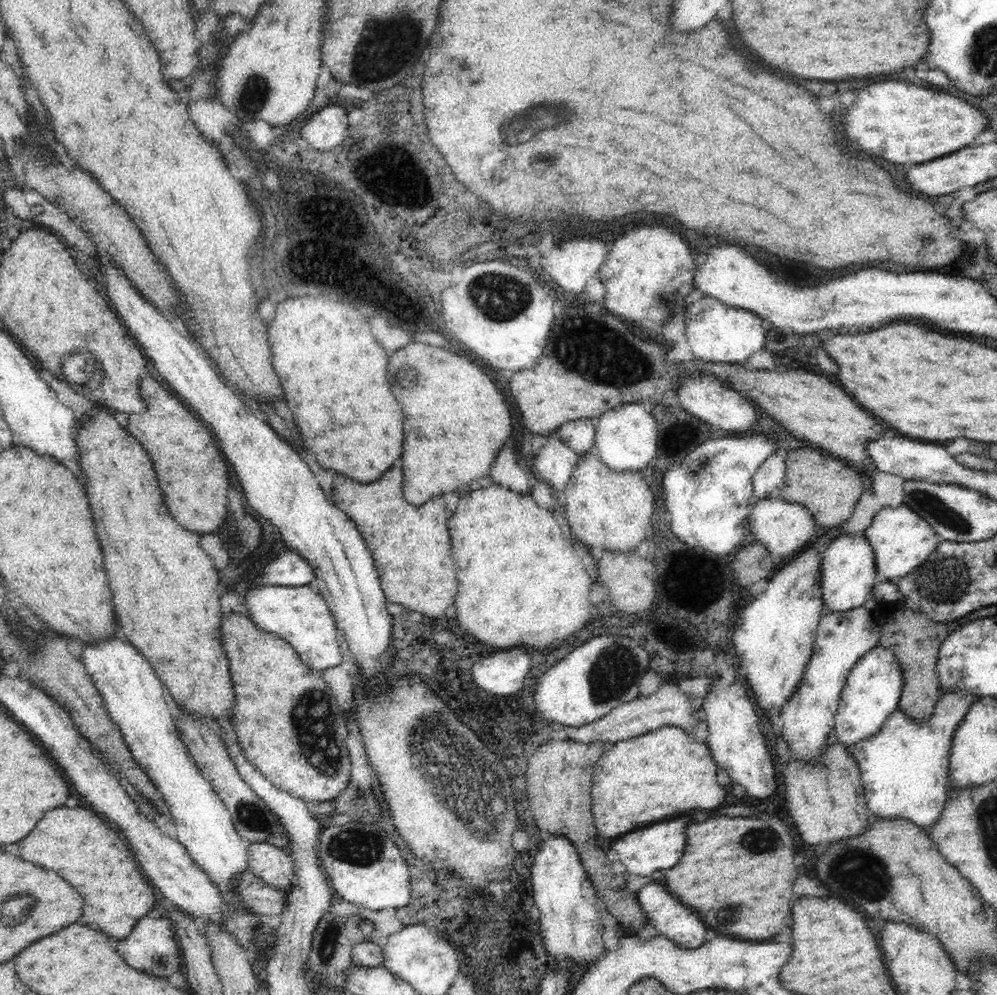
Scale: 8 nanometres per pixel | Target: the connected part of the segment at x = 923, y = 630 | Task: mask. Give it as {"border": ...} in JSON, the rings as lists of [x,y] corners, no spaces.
{"border":[[[901,600],[882,624],[882,637],[880,637],[879,645],[893,651],[902,669],[903,686],[899,708],[916,722],[928,720],[930,714],[935,712],[936,703],[941,696],[936,659],[940,645],[951,631],[949,623],[934,622],[923,612],[908,608]]]}

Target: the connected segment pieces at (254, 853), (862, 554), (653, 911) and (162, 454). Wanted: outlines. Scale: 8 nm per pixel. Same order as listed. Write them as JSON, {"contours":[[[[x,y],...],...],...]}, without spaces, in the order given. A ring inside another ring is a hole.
{"contours":[[[[269,842],[248,846],[248,869],[269,886],[289,891],[294,880],[294,864],[289,853]]],[[[840,534],[827,544],[820,569],[820,586],[824,612],[847,612],[862,606],[873,592],[877,581],[876,558],[869,540],[860,534]]],[[[662,884],[640,888],[637,901],[660,935],[667,936],[685,949],[698,948],[705,942],[708,928],[698,914],[684,908]]],[[[146,375],[140,380],[140,392],[146,404],[146,412],[130,416],[128,432],[146,448],[148,456],[154,460],[158,482],[164,492],[170,514],[174,516],[174,520],[182,528],[190,532],[196,532],[200,535],[217,532],[230,513],[226,509],[228,488],[230,488],[227,460],[222,460],[222,454],[218,452],[218,446],[214,444],[214,438],[210,436],[208,428],[190,410],[186,410],[182,406],[178,397],[174,398],[164,383]]]]}

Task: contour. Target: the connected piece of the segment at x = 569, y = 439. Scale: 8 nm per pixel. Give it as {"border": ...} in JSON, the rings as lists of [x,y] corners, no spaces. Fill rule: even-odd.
{"border":[[[599,417],[594,418],[578,418],[578,420],[570,420],[566,424],[562,424],[561,428],[556,430],[557,437],[563,440],[576,454],[586,454],[592,446],[595,446],[595,433],[597,430],[597,422]]]}

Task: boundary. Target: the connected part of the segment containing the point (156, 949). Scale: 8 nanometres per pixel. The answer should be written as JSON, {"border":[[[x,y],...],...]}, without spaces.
{"border":[[[144,916],[142,920],[138,920],[138,924],[128,934],[128,938],[122,938],[118,942],[118,954],[126,960],[126,964],[150,976],[161,976],[168,979],[174,972],[184,969],[179,942],[174,934],[174,925],[164,917]]]}

